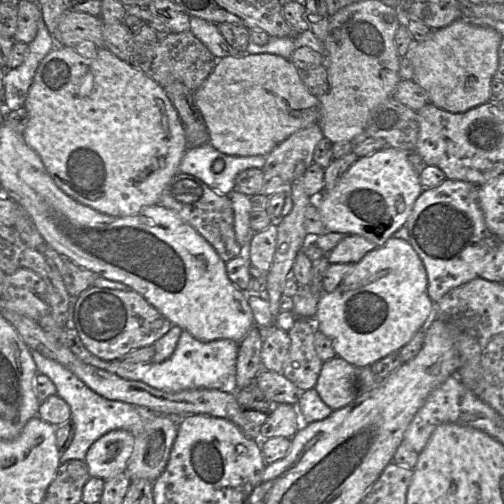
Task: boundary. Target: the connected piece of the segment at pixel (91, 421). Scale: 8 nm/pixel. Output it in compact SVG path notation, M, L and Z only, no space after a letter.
M31 350L37 372L46 375L55 385L56 395L61 397L70 407L70 421L74 425L75 434L69 448L60 455L60 463L69 460L85 460L92 444L103 435L114 430L125 430L135 433L149 415L155 415L145 408L115 400L108 400L91 390L75 374L58 362L51 360L36 350Z

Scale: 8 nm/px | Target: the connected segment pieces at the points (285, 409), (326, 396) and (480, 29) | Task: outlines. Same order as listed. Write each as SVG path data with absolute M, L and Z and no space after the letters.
M276 404L266 422L257 429L259 440L273 437L291 439L301 427L299 412L294 405Z
M336 356L323 363L314 389L332 411L343 408L358 395L357 368Z
M459 18L444 28L433 30L432 33L422 42L414 43L415 41L412 38L412 47L407 52L405 58L407 58L413 66L414 69L413 81L415 81L427 92L431 104L451 113L464 113L472 108L483 105L488 101L490 101L491 81L493 80L494 75L498 68L499 64L498 49L502 38L503 36L496 29L492 27L476 25L470 23L465 18Z

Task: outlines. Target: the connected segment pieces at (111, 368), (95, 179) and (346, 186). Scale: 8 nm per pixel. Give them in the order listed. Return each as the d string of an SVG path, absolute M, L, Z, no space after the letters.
M70 306L66 327L66 345L74 355L86 364L116 374L126 380L143 382L158 390L178 392L192 389L220 389L233 394L237 391L234 376L239 343L232 340L201 342L187 331L182 330L173 354L164 362L133 364L122 360L103 361L84 347L75 328Z
M56 45L39 64L24 108L27 110L29 121L23 132L23 138L27 145L39 155L54 183L77 202L107 215L132 216L144 207L158 204L165 187L178 173L180 162L187 151L187 139L183 124L164 88L143 71L119 59L107 49L98 49L96 58L86 58L73 48Z
M388 146L359 157L331 190L323 191L309 206L318 208L327 232L360 235L379 247L406 225L423 190L408 153Z

